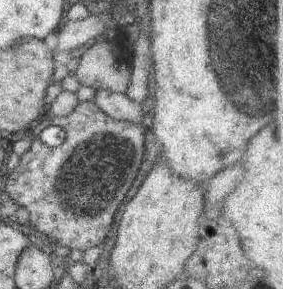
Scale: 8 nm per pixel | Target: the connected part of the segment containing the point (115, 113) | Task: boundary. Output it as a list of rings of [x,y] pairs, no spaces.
[[[97,90],[92,101],[107,116],[135,124],[141,123],[142,115],[147,110],[146,106],[133,102],[126,94],[111,92],[111,90]]]

